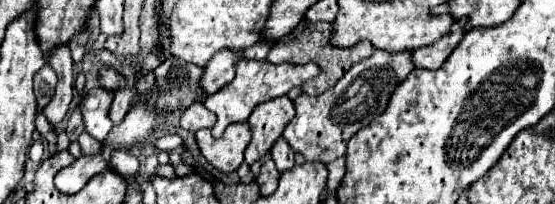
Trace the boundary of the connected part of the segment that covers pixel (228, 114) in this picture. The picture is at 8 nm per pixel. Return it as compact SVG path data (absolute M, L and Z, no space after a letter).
M241 59L235 65L235 79L227 83L223 89L219 89L215 95L205 99L205 107L217 115L217 123L213 125L211 133L213 137L221 137L227 125L237 123L237 121L247 121L251 111L269 99L287 95L294 87L301 87L305 81L313 79L319 75L319 67L315 63L305 63L305 65L293 65L287 62L281 64L267 63L267 61L247 61Z

